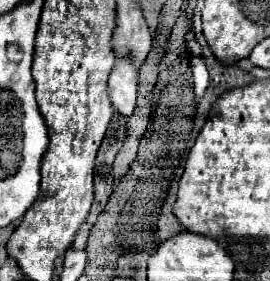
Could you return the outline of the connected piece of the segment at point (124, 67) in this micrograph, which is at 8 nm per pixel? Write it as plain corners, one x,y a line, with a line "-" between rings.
119,58
109,76
109,98
119,114
131,116
135,110
135,94
137,94
137,66
133,60

